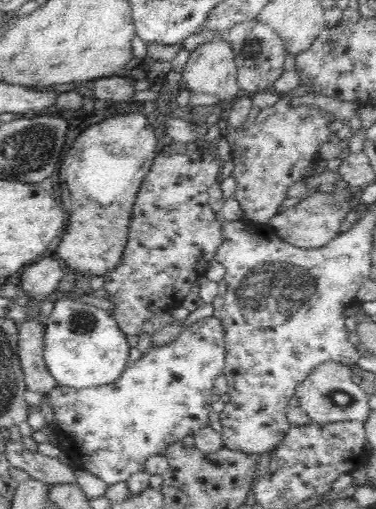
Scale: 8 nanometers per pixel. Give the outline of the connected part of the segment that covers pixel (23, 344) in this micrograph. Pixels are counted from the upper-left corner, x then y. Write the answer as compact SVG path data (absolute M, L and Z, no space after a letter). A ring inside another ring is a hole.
M20 328L19 332L19 357L26 385L28 390L40 394L48 394L58 385L42 353L45 334L45 328Z

